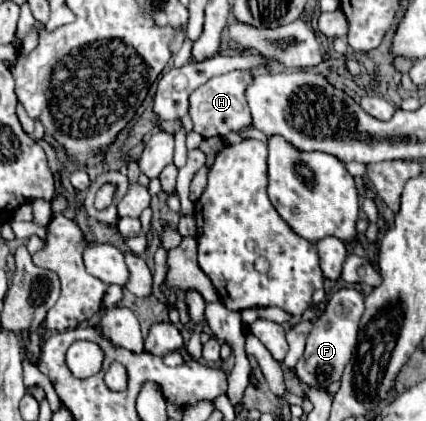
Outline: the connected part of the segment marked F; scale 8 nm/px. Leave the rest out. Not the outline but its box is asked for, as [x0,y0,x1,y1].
[296,288,364,388]

